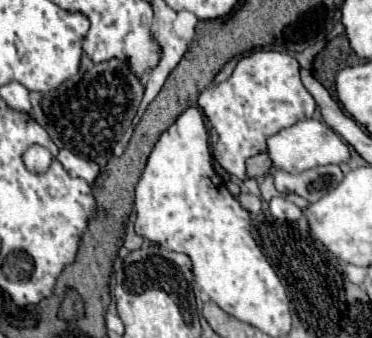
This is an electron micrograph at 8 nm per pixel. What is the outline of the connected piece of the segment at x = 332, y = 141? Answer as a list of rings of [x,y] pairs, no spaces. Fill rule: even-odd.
[[[305,119],[299,121],[287,129],[281,129],[279,133],[269,137],[269,159],[271,165],[275,169],[283,169],[287,173],[301,173],[319,165],[341,165],[345,161],[349,161],[349,147],[343,143],[343,139],[323,121],[315,121],[315,119]]]

